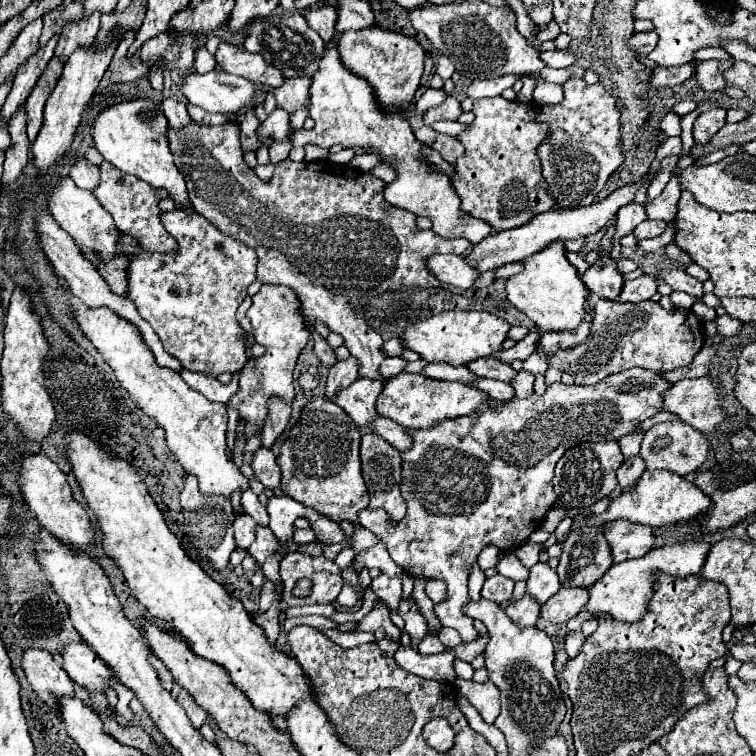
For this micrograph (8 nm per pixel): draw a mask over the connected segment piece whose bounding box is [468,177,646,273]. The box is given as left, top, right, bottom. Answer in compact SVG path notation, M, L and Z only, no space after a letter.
M642 177L640 183L622 187L618 191L614 191L612 195L608 195L604 201L596 201L588 207L576 207L576 209L552 209L546 211L542 215L536 215L530 223L518 227L518 229L510 229L510 231L500 231L500 233L492 233L490 237L486 237L484 241L480 241L478 245L472 247L468 259L470 263L474 263L474 267L478 267L478 273L486 273L490 269L498 269L506 263L514 263L514 261L522 261L530 255L534 255L534 251L542 251L548 243L552 241L566 241L566 239L576 239L576 237L588 237L598 233L602 227L608 225L608 221L616 215L616 211L628 203L632 203L634 193L640 189L640 185L646 181L646 177Z

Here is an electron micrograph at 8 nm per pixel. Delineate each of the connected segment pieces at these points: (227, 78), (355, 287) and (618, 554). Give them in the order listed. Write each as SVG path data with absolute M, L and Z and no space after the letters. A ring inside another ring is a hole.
M212 69L210 73L186 73L180 81L182 95L210 113L236 113L252 105L256 85L224 71Z
M228 121L224 125L198 125L198 123L192 123L190 127L182 127L182 131L174 131L172 127L168 127L168 143L170 143L170 151L174 155L174 165L178 167L178 171L182 173L184 181L186 181L186 191L188 191L188 199L192 203L192 209L202 215L204 219L208 219L210 223L214 223L222 233L238 239L240 243L244 243L246 247L254 249L256 255L258 255L258 271L256 271L256 277L262 281L262 283L274 283L274 285L286 285L290 289L294 289L300 297L300 303L302 303L302 311L308 319L318 319L318 321L324 321L330 331L342 335L344 339L344 345L348 347L350 355L360 359L360 377L372 377L372 379L380 379L380 381L386 381L378 375L378 367L380 363L386 359L386 355L380 351L382 347L382 337L366 323L364 319L364 309L368 307L368 301L372 297L380 297L382 293L386 291L406 291L410 287L422 287L422 289L428 289L428 287L436 287L436 277L430 275L428 267L426 267L426 257L430 255L436 255L436 253L464 253L470 243L466 239L444 239L440 235L434 235L434 231L430 229L418 229L416 227L416 215L406 211L406 209L400 209L400 207L394 207L390 203L386 203L384 195L382 195L382 187L386 187L386 183L378 177L372 175L372 171L354 171L354 167L350 165L336 165L328 159L324 161L314 161L314 163L308 163L308 161L302 161L302 163L294 163L290 159L286 159L284 163L278 163L276 165L276 171L274 171L274 177L264 183L258 179L258 175L246 167L244 159L242 159L242 149L240 149L240 129L236 123Z
M616 519L602 525L602 533L612 549L612 563L622 563L646 555L654 545L652 527Z

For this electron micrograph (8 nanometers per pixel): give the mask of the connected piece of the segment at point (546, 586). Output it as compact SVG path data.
M536 563L530 569L528 577L528 595L532 595L538 603L546 603L560 589L558 575L546 563Z

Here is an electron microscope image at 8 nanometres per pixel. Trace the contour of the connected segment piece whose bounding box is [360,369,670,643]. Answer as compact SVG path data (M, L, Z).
M628 369L628 371L622 371L622 373L616 373L616 375L610 375L606 379L602 379L600 383L596 385L572 385L572 387L566 387L562 383L552 383L546 387L546 393L544 395L536 395L532 393L530 397L526 399L510 399L506 403L498 403L498 401L492 401L488 399L488 405L484 411L474 411L466 417L460 417L460 419L444 419L442 423L438 423L436 427L432 429L408 429L408 435L412 439L412 447L408 451L402 451L400 457L402 457L402 483L400 483L400 489L402 489L402 497L408 505L408 511L406 511L406 517L398 523L398 525L390 525L389 517L384 509L370 509L366 507L360 511L360 523L362 527L370 529L372 533L376 533L380 537L382 543L386 543L388 547L388 553L390 557L412 577L428 577L428 579L440 579L448 585L448 599L434 605L434 615L440 619L442 627L452 627L460 633L462 641L474 641L478 639L478 633L472 625L472 619L464 615L462 607L470 601L468 597L468 589L466 589L466 583L468 583L468 567L476 563L476 557L478 553L486 547L486 545L496 545L500 547L500 551L514 551L518 549L528 537L532 531L536 531L544 519L544 515L548 513L550 507L554 507L556 503L556 493L552 489L552 477L554 477L554 467L558 463L558 459L564 455L566 449L570 449L572 445L578 445L582 441L610 441L610 439L620 439L622 435L628 435L632 433L634 429L640 429L640 423L648 417L652 417L656 411L662 409L662 393L666 391L666 387L670 387L670 383L666 383L666 379L660 377L660 373L654 373L654 371L646 371L646 369Z

